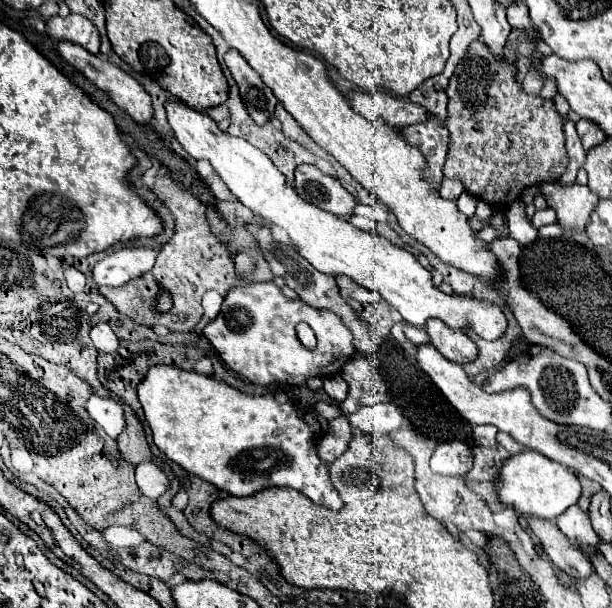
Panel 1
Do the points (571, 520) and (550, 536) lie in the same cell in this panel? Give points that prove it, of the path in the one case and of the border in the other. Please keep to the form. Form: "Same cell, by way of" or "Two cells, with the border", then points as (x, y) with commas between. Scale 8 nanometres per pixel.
Two cells, with the border (554, 521), (558, 529), (570, 540), (570, 543), (574, 547), (583, 550)

